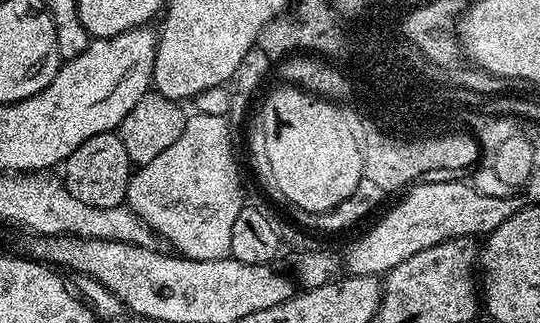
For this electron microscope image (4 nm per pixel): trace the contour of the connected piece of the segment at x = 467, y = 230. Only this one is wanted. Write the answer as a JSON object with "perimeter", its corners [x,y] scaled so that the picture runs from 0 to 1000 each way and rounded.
{"perimeter":[[[793,551],[765,567],[748,598],[750,607],[676,731],[663,734],[646,762],[644,783],[635,783],[639,827],[650,851],[704,861],[730,836],[737,811],[752,811],[752,799],[774,786],[774,774],[811,762],[811,749],[850,731],[902,734],[956,659],[959,641],[948,607],[889,601],[874,563],[857,570],[852,551]]]}

